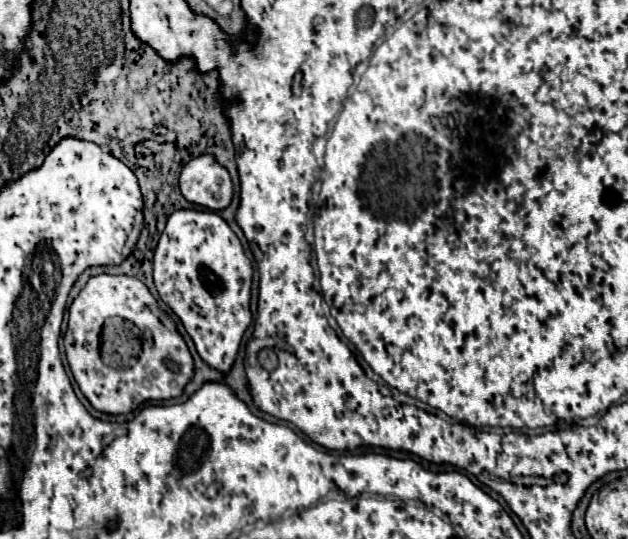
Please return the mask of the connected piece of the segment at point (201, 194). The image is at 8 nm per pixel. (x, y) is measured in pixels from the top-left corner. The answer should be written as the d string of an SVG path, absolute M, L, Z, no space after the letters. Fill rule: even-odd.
M201 154L183 166L179 190L187 202L209 210L223 210L233 200L231 176L213 154Z

